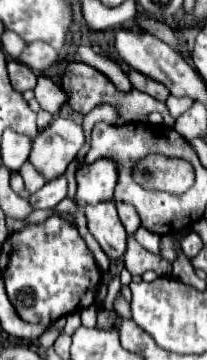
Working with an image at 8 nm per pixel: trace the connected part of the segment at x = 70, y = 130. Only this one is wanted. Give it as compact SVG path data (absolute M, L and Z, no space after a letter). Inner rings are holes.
M56 118L32 142L28 162L46 178L62 176L84 144L84 130L68 118Z

